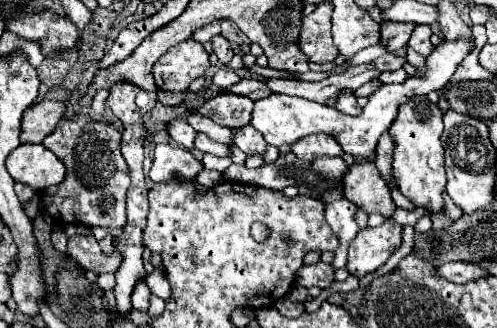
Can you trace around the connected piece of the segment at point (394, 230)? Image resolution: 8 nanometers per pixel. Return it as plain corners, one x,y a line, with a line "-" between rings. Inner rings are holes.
384,221
378,227
360,229
348,249
348,273
358,279
374,273
388,261
388,257
400,247
400,243
402,225
398,225
396,221

